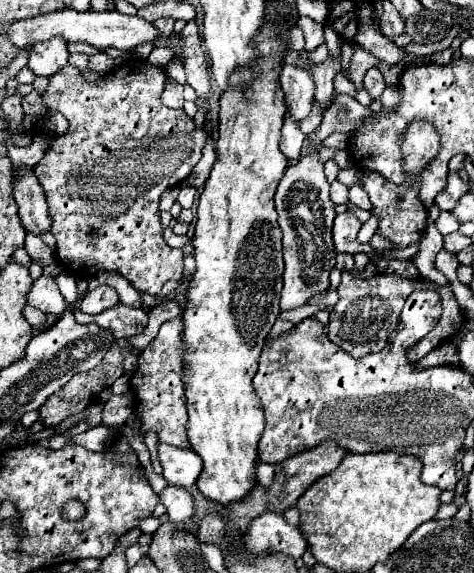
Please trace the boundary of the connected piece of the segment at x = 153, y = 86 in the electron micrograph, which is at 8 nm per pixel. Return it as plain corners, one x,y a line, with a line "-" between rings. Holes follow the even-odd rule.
127,59
99,83
87,81
83,73
71,65
65,65
59,73
49,77
49,89
43,93
43,103
47,109
59,111
67,117
69,133
49,141
49,149
33,173
45,191
49,215
53,219
53,235
59,247
59,261
81,279
93,277
101,269
119,271
135,289
149,295
159,295
169,279
181,283
183,251
165,245
159,197
165,189
177,187
187,175
191,175
203,155
201,151
209,141
209,133
205,127
197,127
183,109
163,107
160,94
166,79
162,68
143,59
-
91,235
97,235
97,241
91,241

